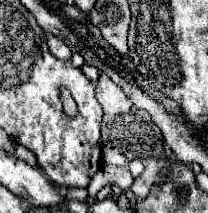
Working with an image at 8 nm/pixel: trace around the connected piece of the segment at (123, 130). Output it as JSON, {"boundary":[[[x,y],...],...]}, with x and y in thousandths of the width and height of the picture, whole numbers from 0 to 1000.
{"boundary":[[[486,343],[466,380],[466,474],[486,484],[505,540],[495,540],[495,596],[486,596],[486,671],[534,681],[572,700],[611,756],[639,746],[726,746],[726,737],[774,737],[793,662],[784,634],[764,624],[764,596],[726,568],[726,540],[688,512],[659,512],[620,455],[591,437],[572,399],[553,399],[505,343]]]}

